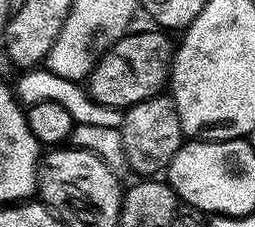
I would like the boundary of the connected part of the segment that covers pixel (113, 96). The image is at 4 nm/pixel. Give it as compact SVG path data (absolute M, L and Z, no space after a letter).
M160 29L136 31L133 35L121 34L116 44L97 58L86 80L86 90L95 102L103 106L127 109L152 99L165 90L170 79L174 43Z

